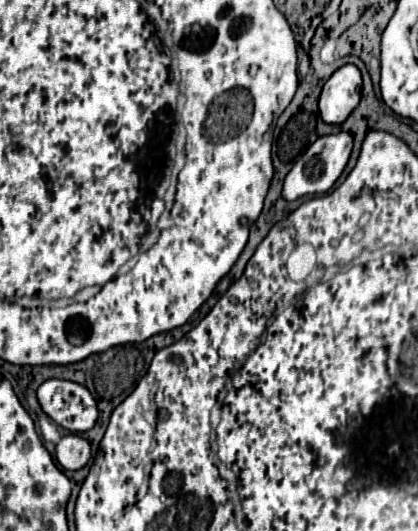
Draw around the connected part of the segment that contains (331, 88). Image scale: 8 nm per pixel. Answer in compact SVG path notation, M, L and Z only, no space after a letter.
M346 64L338 68L322 88L320 116L328 124L342 124L358 106L362 90L362 76L358 66Z

